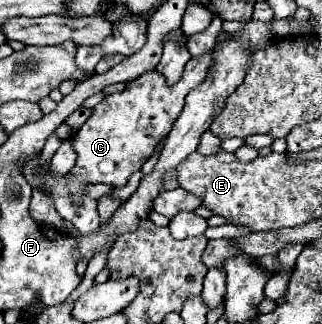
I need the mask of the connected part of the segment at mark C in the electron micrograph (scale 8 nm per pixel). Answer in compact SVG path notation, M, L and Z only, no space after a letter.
M213 52L191 58L175 88L169 88L159 72L147 72L145 76L131 80L121 92L105 96L71 138L73 150L77 152L71 174L81 176L87 184L107 184L111 188L125 186L129 176L153 156L159 142L171 132L173 122L185 106L185 96L205 80L211 60Z

